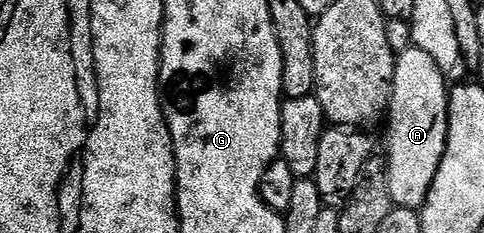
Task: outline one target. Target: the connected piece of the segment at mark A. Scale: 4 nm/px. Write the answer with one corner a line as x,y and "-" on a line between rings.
409,46
405,53
396,57
393,65
393,94
389,98
389,193
394,205
398,208
420,209
425,203
427,194
431,190
431,182
435,182
435,174
439,170
439,162
447,146
449,133
449,94
450,89
445,88
447,78
435,66
434,60
423,54
423,50

